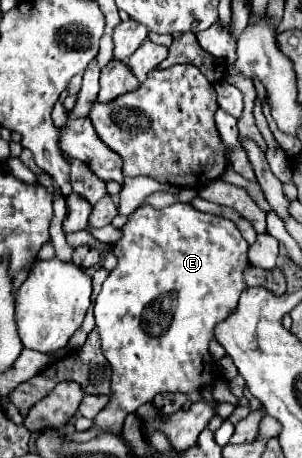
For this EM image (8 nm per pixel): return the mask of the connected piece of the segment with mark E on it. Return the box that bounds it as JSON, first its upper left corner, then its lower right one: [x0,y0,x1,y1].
[94,203,248,433]

